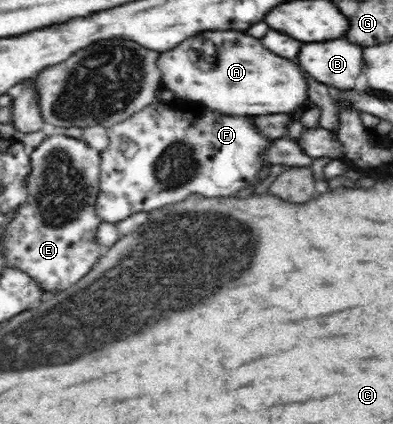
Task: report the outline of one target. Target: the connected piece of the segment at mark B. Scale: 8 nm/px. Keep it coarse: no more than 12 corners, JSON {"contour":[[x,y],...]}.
{"contour":[[345,38],[305,42],[299,60],[333,91],[352,90],[363,50]]}

